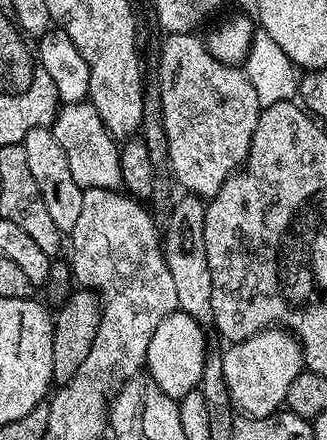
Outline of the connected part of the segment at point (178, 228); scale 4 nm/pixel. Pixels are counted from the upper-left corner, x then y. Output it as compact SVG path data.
M188 194L177 199L173 217L164 229L162 247L170 274L173 275L174 290L177 291L177 307L195 320L206 322L212 317L209 262L205 246L205 203L197 196Z

